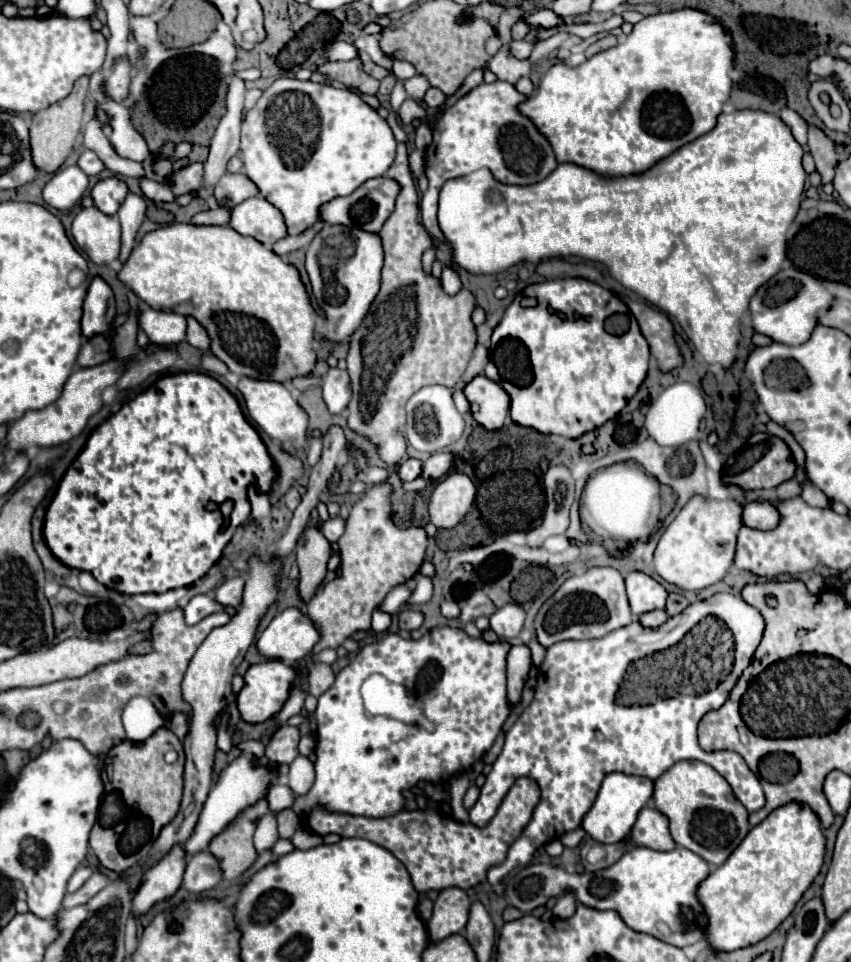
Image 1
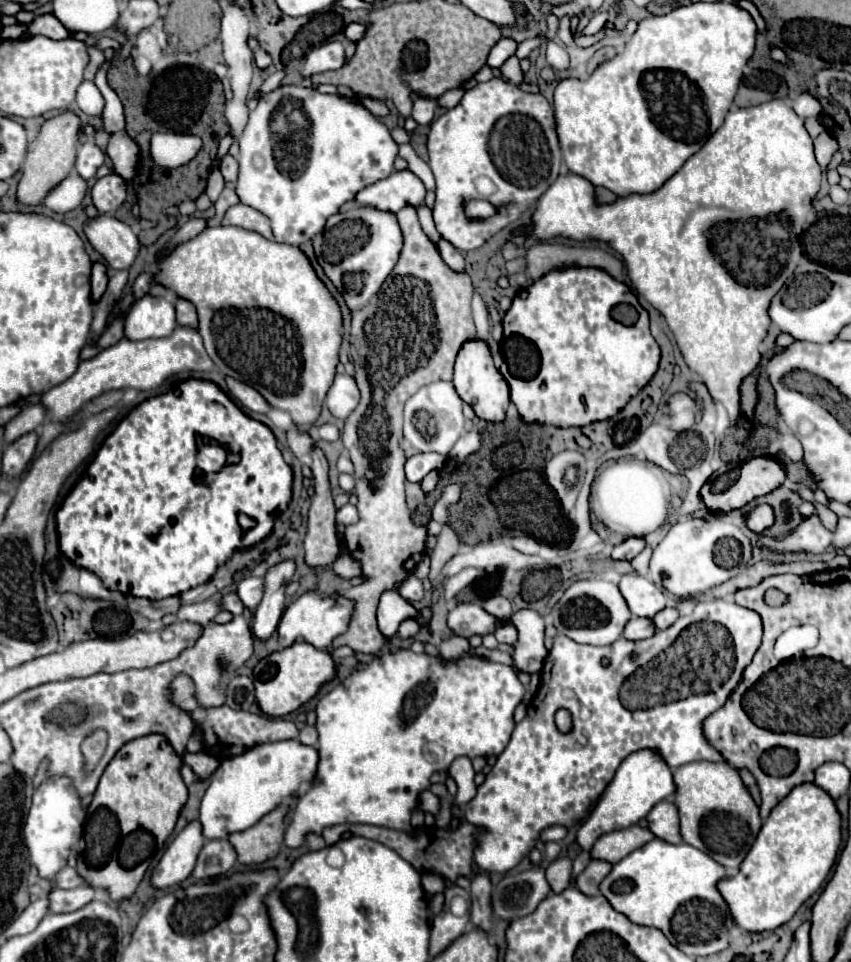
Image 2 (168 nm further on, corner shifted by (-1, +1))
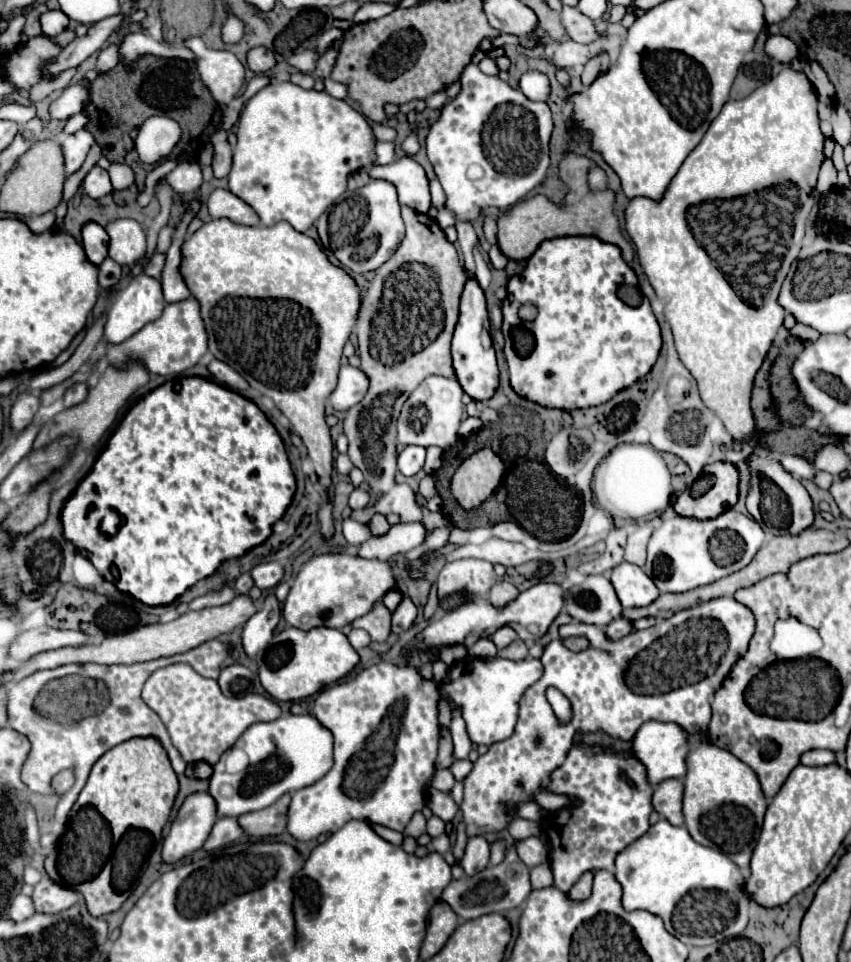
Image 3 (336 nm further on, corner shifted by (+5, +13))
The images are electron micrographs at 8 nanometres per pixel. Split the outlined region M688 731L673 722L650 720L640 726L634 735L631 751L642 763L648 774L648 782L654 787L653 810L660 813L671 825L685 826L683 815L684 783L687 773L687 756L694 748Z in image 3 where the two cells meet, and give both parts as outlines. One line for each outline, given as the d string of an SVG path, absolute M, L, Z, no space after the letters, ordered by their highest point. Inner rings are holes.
M650 720L640 726L634 735L631 751L642 763L648 774L648 782L653 787L666 779L676 778L683 780L687 773L687 756L694 748L688 731L673 722Z
M670 778L654 786L653 810L660 813L671 825L685 826L683 815L684 783L681 779Z

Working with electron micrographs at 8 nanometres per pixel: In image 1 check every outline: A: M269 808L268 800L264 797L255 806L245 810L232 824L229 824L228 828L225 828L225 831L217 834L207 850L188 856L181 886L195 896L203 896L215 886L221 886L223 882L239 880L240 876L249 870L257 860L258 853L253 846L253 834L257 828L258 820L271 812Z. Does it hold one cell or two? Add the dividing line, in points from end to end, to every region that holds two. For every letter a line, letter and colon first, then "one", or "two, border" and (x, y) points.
A: two, border (207, 849), (218, 859), (224, 881)

